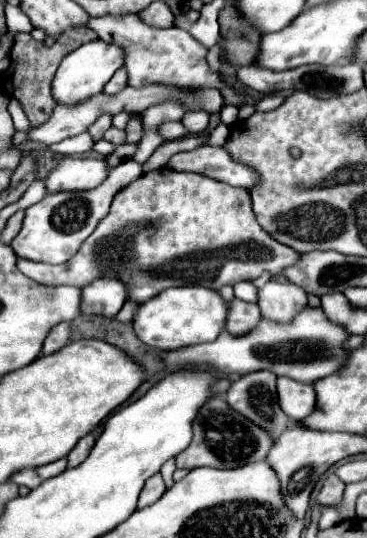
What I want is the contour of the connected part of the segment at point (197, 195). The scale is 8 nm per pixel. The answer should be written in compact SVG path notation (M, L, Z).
M164 167L118 191L104 223L68 263L46 265L16 257L16 267L44 285L86 287L102 277L120 279L128 289L128 299L144 303L168 287L200 285L220 291L224 285L252 281L264 271L276 277L298 261L296 251L276 243L256 223L246 189Z

